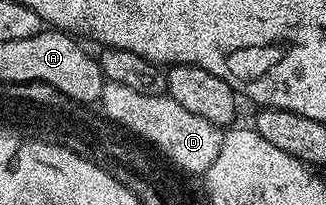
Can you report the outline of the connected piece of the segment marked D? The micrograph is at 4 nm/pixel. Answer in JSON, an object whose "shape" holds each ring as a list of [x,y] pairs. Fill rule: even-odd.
{"shape":[[[106,81],[103,84],[106,109],[111,117],[126,125],[134,126],[140,133],[158,141],[162,148],[170,153],[176,161],[182,162],[190,169],[203,170],[212,167],[211,159],[216,159],[214,153],[220,155],[220,143],[224,133],[219,126],[208,123],[208,119],[200,119],[192,111],[184,111],[180,103],[173,101],[169,95],[140,95],[140,91],[132,91],[132,87],[124,87],[124,83]]]}

